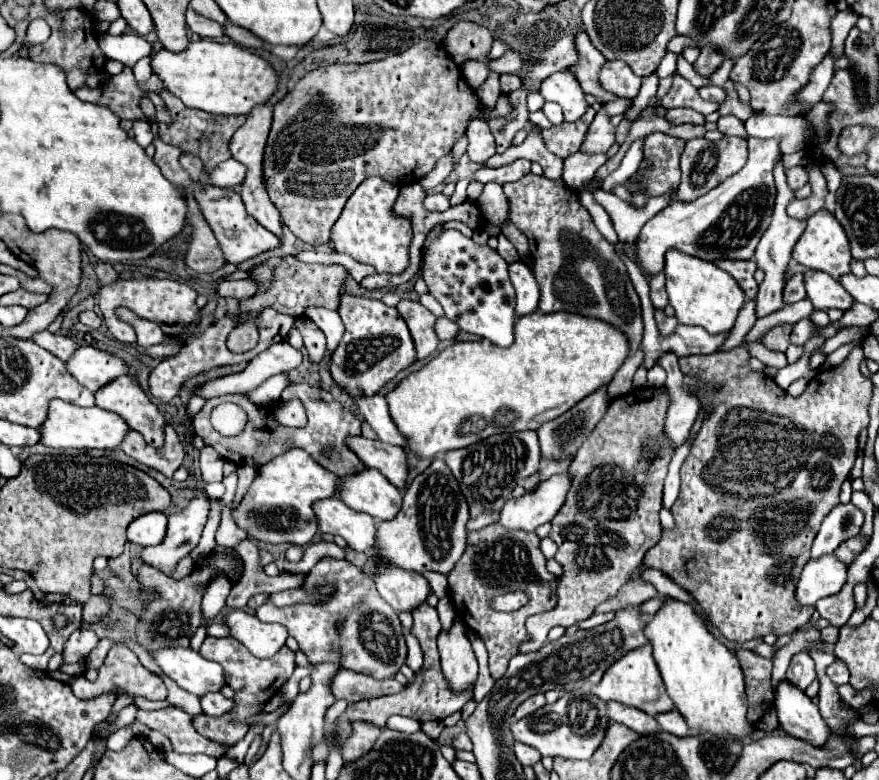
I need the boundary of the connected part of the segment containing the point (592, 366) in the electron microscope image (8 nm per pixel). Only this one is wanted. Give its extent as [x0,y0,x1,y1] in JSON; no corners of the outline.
[386,312,630,458]

